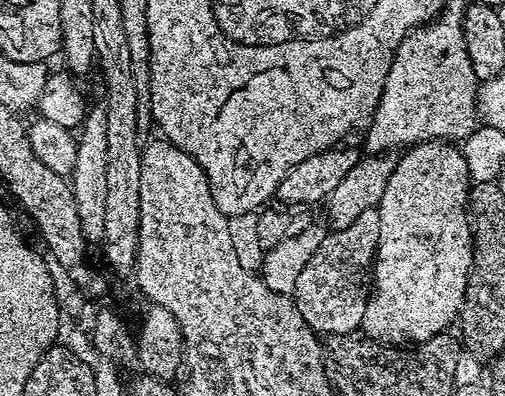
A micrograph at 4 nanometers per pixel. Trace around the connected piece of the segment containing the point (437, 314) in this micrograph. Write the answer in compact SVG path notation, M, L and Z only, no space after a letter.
M421 141L409 146L404 156L395 160L395 167L390 173L389 181L386 182L385 193L376 212L378 213L378 243L376 245L376 262L374 264L374 283L376 288L371 288L366 311L362 313L360 327L363 334L369 339L379 339L381 343L389 345L419 345L425 343L430 337L439 335L449 330L448 326L457 322L460 314L460 306L466 293L468 284L468 270L472 268L472 224L468 221L468 188L470 178L467 171L466 161L463 160L463 153L459 146L448 141Z

